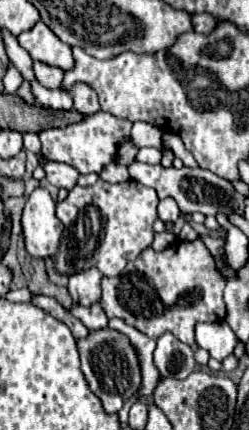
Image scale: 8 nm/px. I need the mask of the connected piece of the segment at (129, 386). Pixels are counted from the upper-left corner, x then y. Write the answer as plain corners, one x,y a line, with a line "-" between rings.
111,328
89,332
87,338
77,340
77,346
79,346
79,354
81,354
81,370
91,386
91,390
103,402
105,412
107,414
119,412
123,406
123,396
125,394
131,396
141,384
139,360
137,360
133,346
129,344
129,340
123,334
119,334

